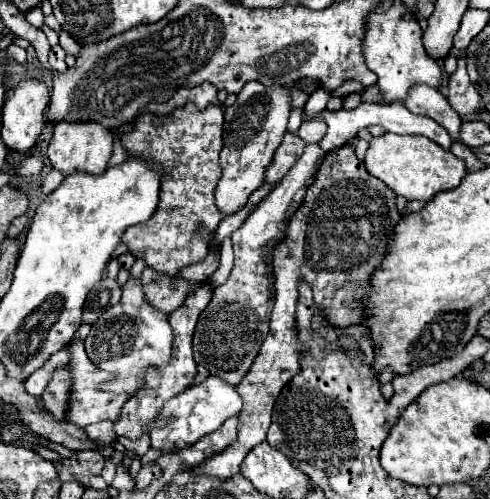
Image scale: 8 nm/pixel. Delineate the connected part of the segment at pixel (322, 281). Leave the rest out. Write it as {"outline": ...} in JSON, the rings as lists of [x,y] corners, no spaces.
{"outline":[[[346,144],[326,154],[312,186],[306,192],[302,206],[288,222],[284,240],[274,250],[274,310],[270,318],[270,334],[262,344],[250,372],[236,386],[244,406],[238,414],[238,438],[228,450],[204,460],[190,472],[230,480],[240,472],[246,454],[266,440],[274,402],[280,390],[296,376],[300,368],[300,344],[294,330],[294,312],[298,298],[298,282],[306,280],[314,292],[314,302],[324,310],[334,326],[346,328],[362,322],[362,298],[370,290],[368,278],[376,264],[382,262],[388,238],[400,220],[396,194],[378,178],[370,176],[364,164],[356,158],[354,146]]]}

